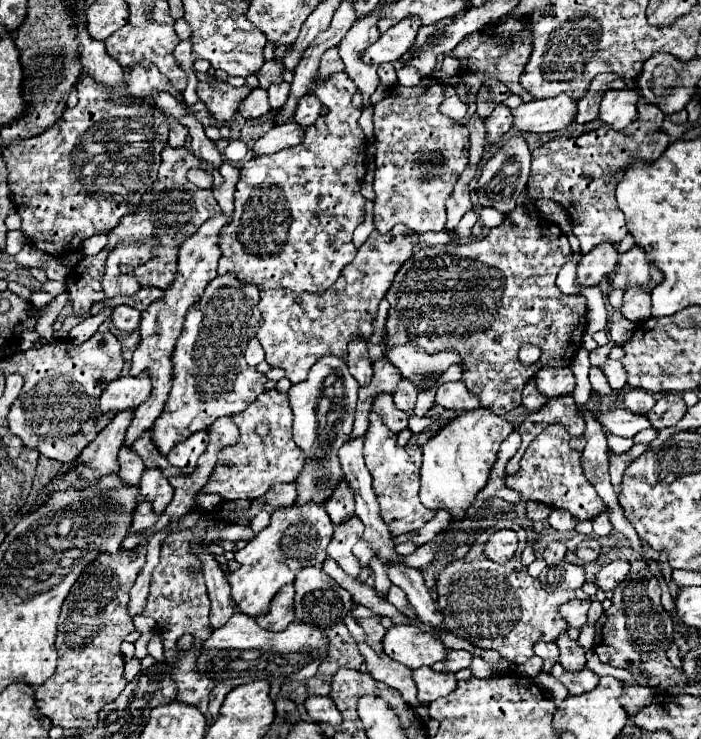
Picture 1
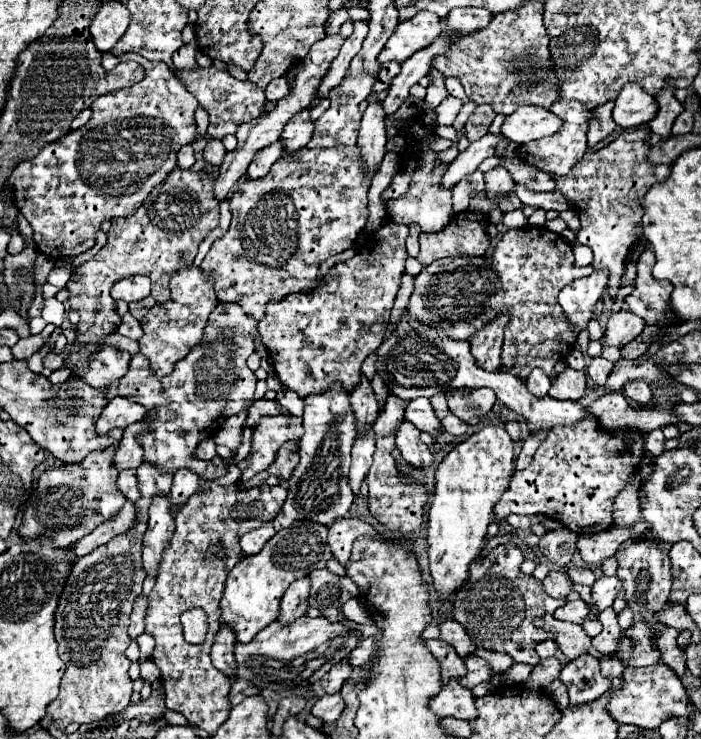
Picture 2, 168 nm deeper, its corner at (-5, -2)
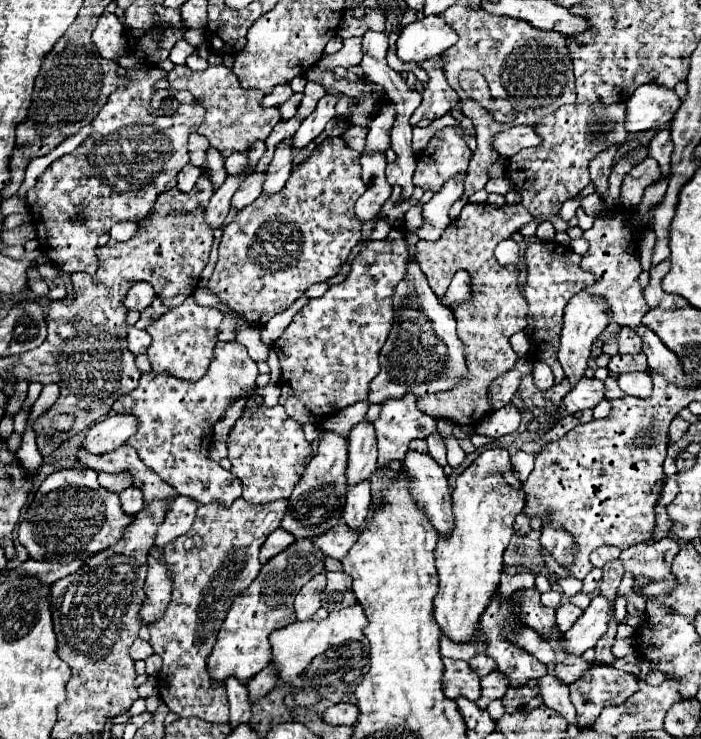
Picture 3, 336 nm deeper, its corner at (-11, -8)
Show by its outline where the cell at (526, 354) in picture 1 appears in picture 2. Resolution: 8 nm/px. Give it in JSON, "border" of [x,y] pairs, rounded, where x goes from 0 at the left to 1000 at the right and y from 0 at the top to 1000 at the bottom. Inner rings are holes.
{"border":[[[760,499],[755,505],[755,510],[749,513],[749,521],[755,524],[755,532],[763,537],[777,537],[783,524],[786,524],[786,513],[772,502],[772,499]]]}

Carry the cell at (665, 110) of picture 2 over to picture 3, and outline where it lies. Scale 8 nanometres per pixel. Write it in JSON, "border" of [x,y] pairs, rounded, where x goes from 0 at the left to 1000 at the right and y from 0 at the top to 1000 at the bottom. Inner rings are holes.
{"border":[[[954,175],[940,177],[932,191],[926,194],[926,212],[932,212],[934,218],[940,218],[940,229],[946,234],[946,240],[954,237],[954,223],[957,223],[957,207],[960,207],[960,191],[957,191],[957,180]]]}

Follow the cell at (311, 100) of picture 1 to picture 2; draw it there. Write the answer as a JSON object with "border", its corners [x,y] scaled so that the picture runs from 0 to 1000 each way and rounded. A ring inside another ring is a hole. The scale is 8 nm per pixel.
{"border":[[[441,147],[435,150],[427,150],[404,175],[401,180],[401,188],[407,191],[407,204],[409,207],[418,207],[429,199],[435,199],[435,194],[441,194],[444,183],[447,183],[447,164],[444,164],[444,156],[441,156]]]}

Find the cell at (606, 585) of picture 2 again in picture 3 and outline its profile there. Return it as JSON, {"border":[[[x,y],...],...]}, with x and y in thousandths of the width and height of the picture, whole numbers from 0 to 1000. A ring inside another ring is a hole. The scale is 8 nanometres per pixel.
{"border":[[[860,805],[846,808],[840,824],[823,838],[815,854],[803,857],[800,878],[815,886],[832,886],[837,878],[849,876],[849,870],[866,857],[869,840],[869,813]]]}

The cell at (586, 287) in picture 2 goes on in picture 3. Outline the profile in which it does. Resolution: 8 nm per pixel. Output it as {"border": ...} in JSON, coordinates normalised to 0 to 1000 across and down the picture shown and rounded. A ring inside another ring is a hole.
{"border":[[[829,394],[820,402],[815,402],[815,407],[809,410],[806,437],[803,437],[803,448],[800,448],[800,464],[797,464],[797,491],[806,502],[806,510],[812,513],[815,524],[820,518],[826,518],[826,513],[832,513],[837,488],[843,480],[843,467],[866,445],[866,440],[869,440],[869,426],[866,426],[866,415],[863,415],[860,405],[852,407],[852,402],[846,402],[843,396]]]}

